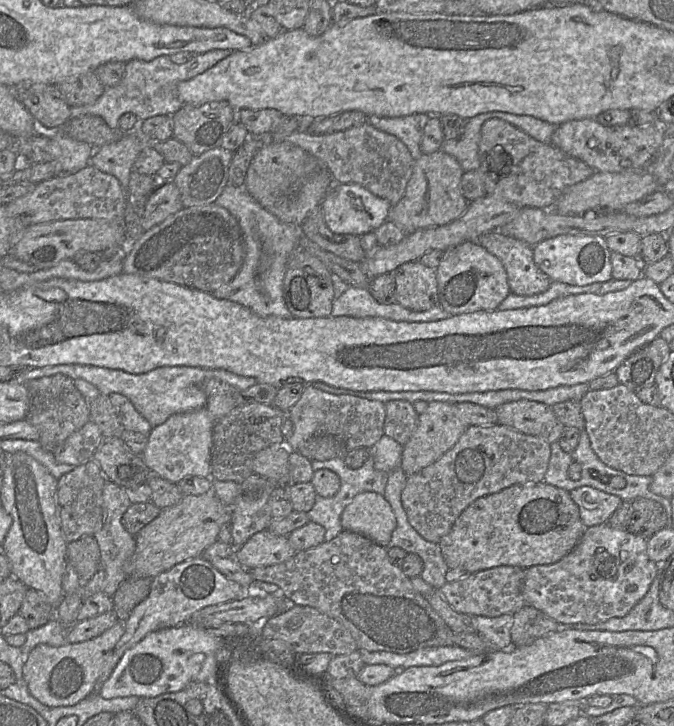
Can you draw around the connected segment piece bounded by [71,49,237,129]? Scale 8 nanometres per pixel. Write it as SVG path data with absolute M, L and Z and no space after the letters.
M211 50L195 55L181 65L173 63L167 55L159 56L151 61L130 60L126 63L125 73L119 84L105 87L103 94L93 104L71 107L71 118L96 115L102 117L110 128L116 129L119 128L119 118L125 113L136 115L138 124L154 116L172 116L184 106L178 95L178 84L205 72L233 51L237 50Z

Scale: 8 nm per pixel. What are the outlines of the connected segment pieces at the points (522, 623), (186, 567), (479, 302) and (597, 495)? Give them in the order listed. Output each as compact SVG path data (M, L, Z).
M525 605L512 615L511 641L513 646L526 645L560 629L558 622L530 605Z
M199 556L173 566L154 577L148 597L139 603L125 621L125 632L116 644L111 656L105 661L101 675L97 679L91 694L99 695L100 689L112 674L124 653L133 648L146 635L165 628L183 624L195 612L212 605L246 598L247 588L229 580L208 560Z
M473 241L463 242L445 251L436 268L436 278L438 305L451 316L496 310L511 292L502 262Z
M589 486L573 489L569 493L579 508L581 520L586 528L606 523L623 501L618 496Z

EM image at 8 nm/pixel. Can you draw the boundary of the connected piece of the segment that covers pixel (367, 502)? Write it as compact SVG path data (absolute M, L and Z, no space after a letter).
M362 492L343 510L341 525L346 531L361 534L386 547L396 527L396 517L383 495Z

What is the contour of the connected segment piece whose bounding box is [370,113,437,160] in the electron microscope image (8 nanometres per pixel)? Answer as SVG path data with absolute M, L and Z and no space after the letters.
M424 113L412 114L402 117L380 117L370 119L371 124L378 130L391 134L401 140L408 148L414 160L419 159L423 153L420 149L420 143L423 136L424 127L431 117L437 115L427 115Z

